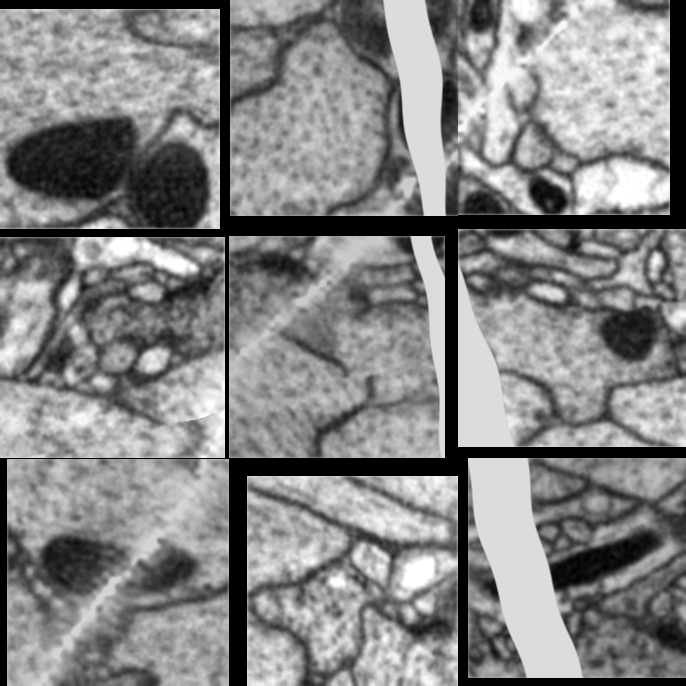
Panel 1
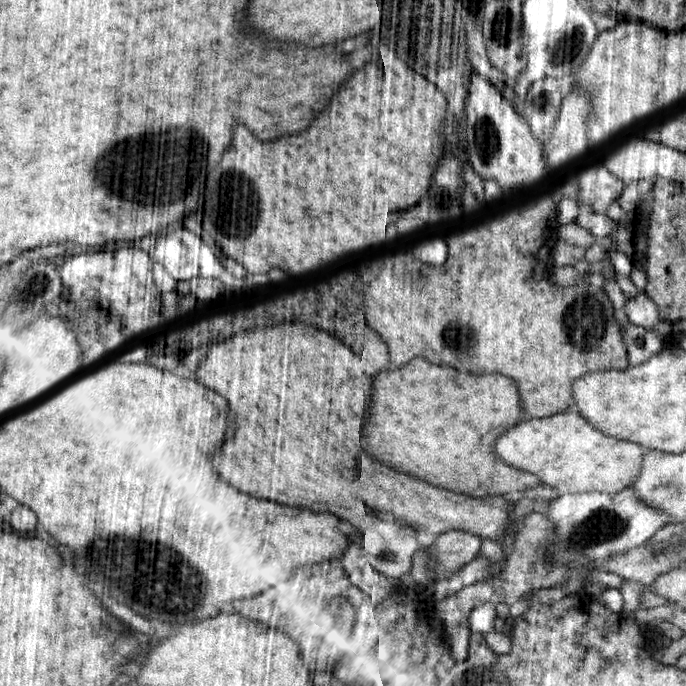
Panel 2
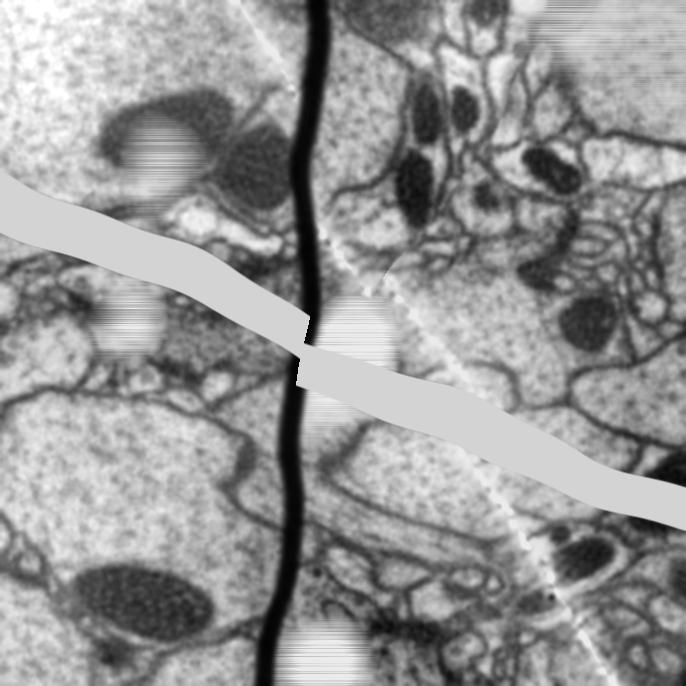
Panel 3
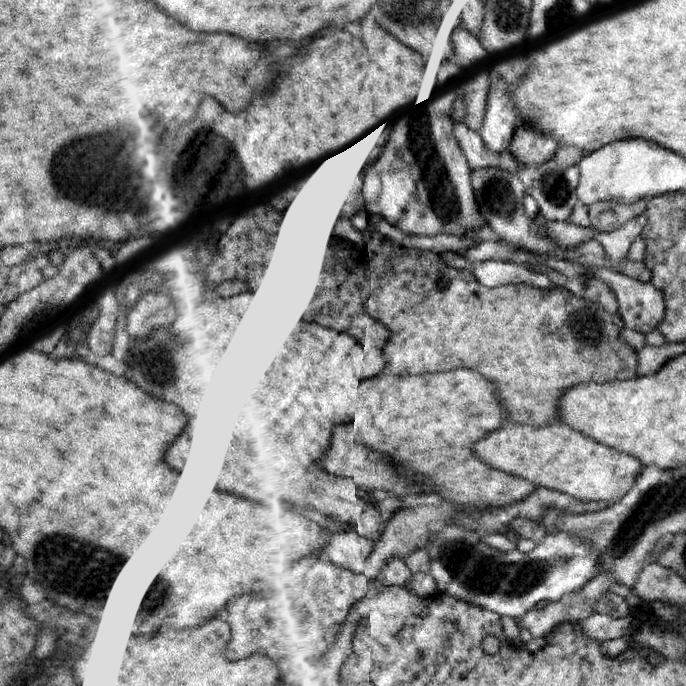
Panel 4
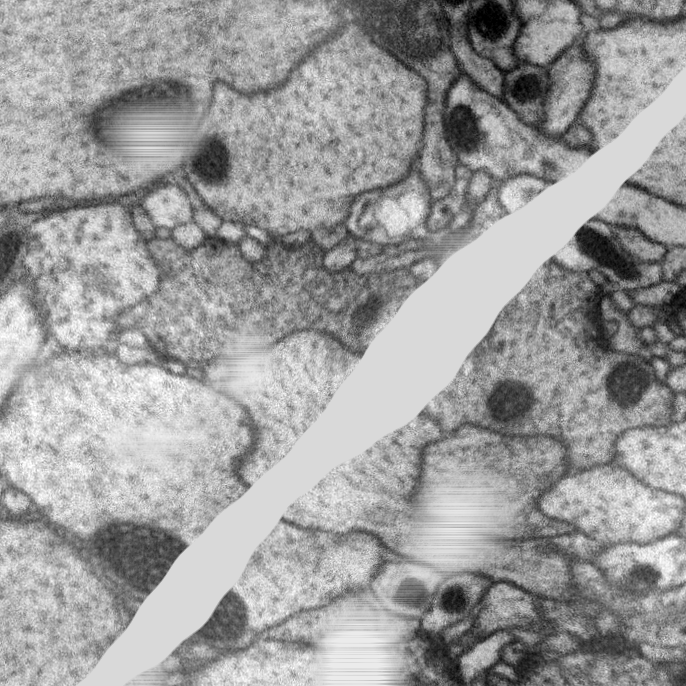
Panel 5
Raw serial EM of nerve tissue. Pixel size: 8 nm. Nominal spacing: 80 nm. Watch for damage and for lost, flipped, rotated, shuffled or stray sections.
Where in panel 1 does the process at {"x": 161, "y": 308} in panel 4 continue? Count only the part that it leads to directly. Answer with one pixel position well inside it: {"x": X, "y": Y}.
{"x": 118, "y": 358}

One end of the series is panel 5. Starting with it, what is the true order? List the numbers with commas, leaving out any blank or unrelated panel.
5, 2, 3, 1, 4

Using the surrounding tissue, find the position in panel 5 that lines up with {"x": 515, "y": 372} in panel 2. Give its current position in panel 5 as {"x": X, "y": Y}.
{"x": 552, "y": 431}

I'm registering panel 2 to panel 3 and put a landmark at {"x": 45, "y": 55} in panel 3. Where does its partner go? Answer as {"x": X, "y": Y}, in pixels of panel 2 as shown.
{"x": 21, "y": 88}

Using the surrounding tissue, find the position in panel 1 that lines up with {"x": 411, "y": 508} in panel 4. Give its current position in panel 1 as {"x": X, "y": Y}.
{"x": 412, "y": 547}

